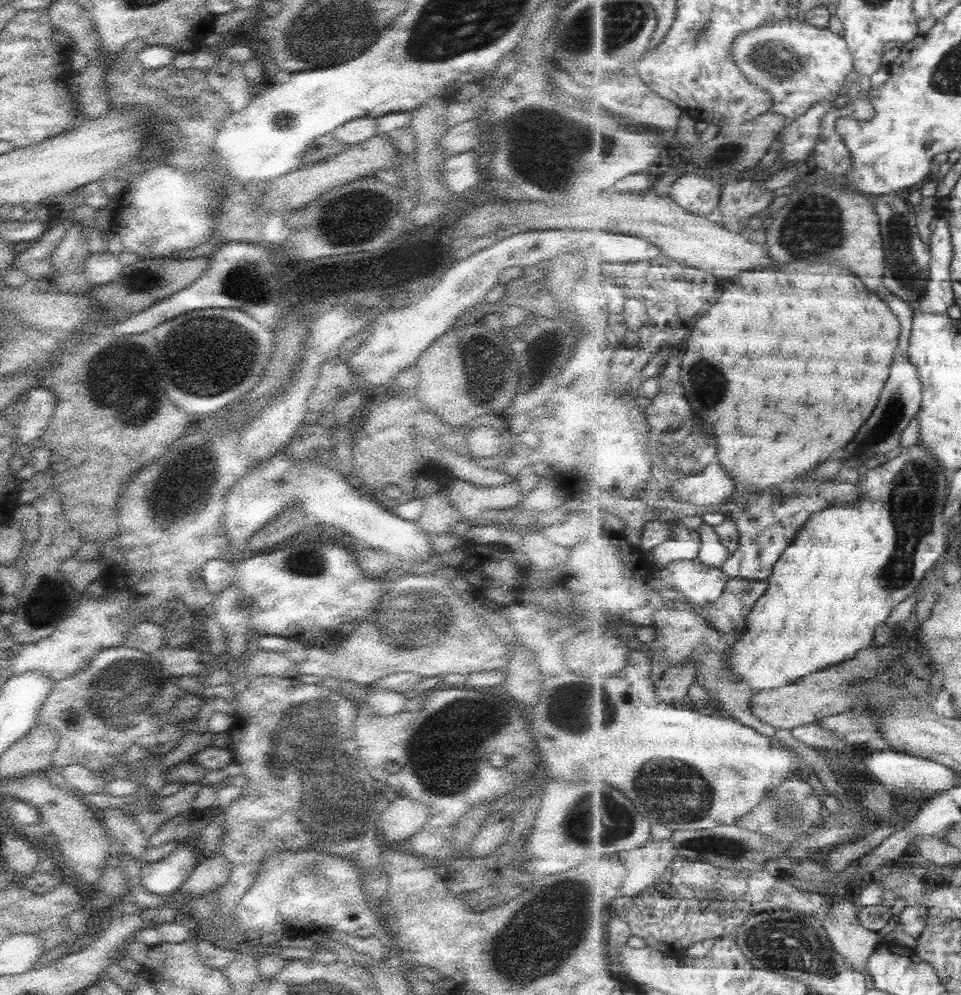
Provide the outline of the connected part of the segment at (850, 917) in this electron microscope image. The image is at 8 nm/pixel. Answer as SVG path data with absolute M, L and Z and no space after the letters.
M850 900L834 903L823 924L834 943L834 949L846 957L858 972L868 974L868 961L884 940L878 932L862 926L860 909L858 903L856 906Z

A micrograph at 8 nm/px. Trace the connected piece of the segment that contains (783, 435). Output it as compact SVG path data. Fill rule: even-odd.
M796 262L786 270L774 270L774 268L780 266L754 270L732 280L733 284L724 290L718 304L714 304L712 310L698 322L700 326L696 334L688 340L690 350L683 355L680 371L680 379L686 388L686 394L690 394L689 398L690 402L694 402L694 410L698 410L697 418L710 424L714 430L714 438L718 438L718 464L726 466L726 470L738 482L738 487L744 489L766 490L779 484L791 484L794 480L802 478L804 474L810 474L820 464L824 464L834 452L846 448L856 438L860 428L868 422L868 418L874 414L882 398L884 386L890 378L890 368L894 364L896 348L900 346L900 334L902 334L900 318L890 310L890 306L880 296L870 292L866 284L850 270L832 264L808 264L808 262Z

